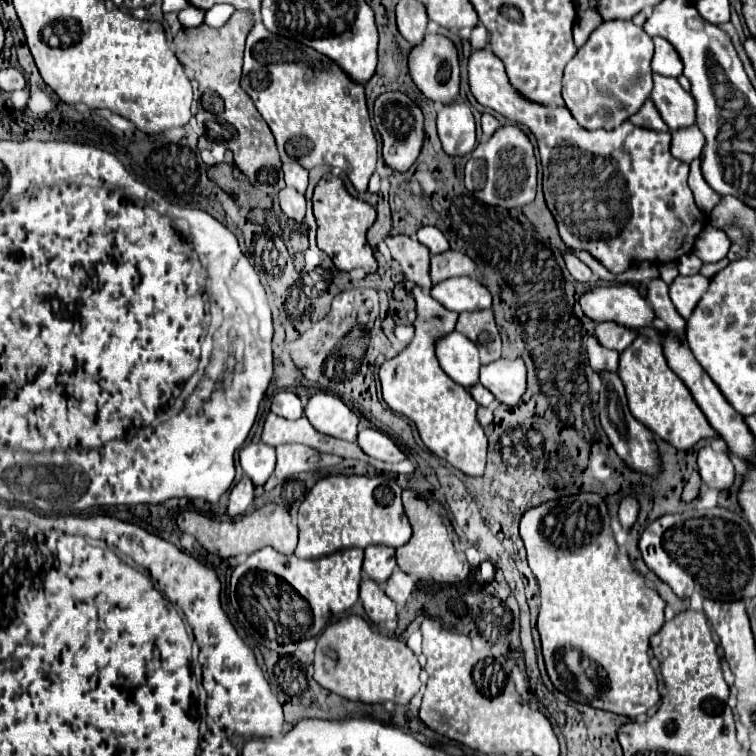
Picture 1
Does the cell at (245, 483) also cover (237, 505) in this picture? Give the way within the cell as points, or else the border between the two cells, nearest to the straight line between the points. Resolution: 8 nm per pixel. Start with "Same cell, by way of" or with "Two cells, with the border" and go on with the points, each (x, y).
Same cell, by way of (241, 494)

